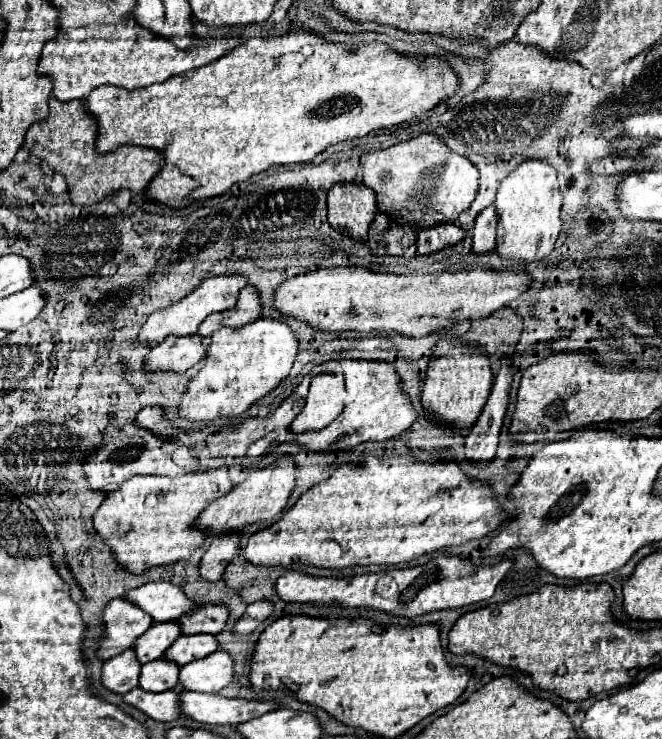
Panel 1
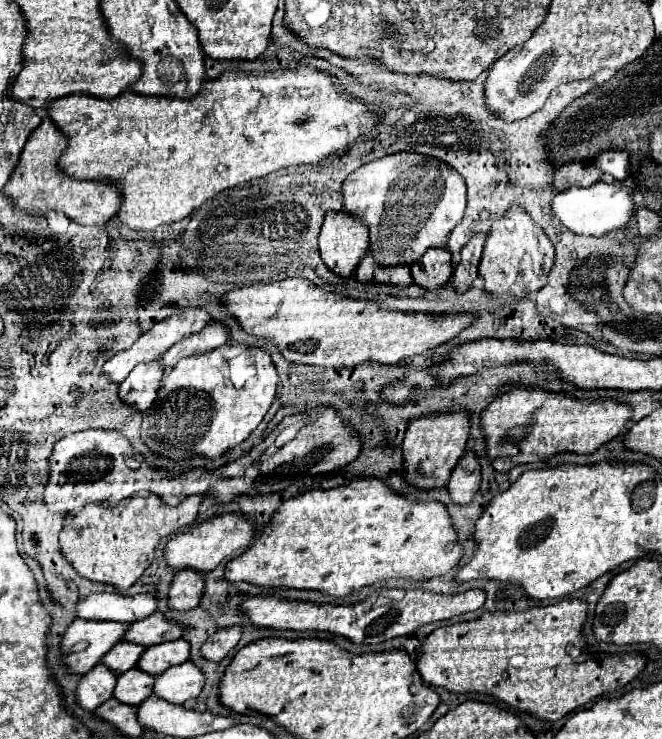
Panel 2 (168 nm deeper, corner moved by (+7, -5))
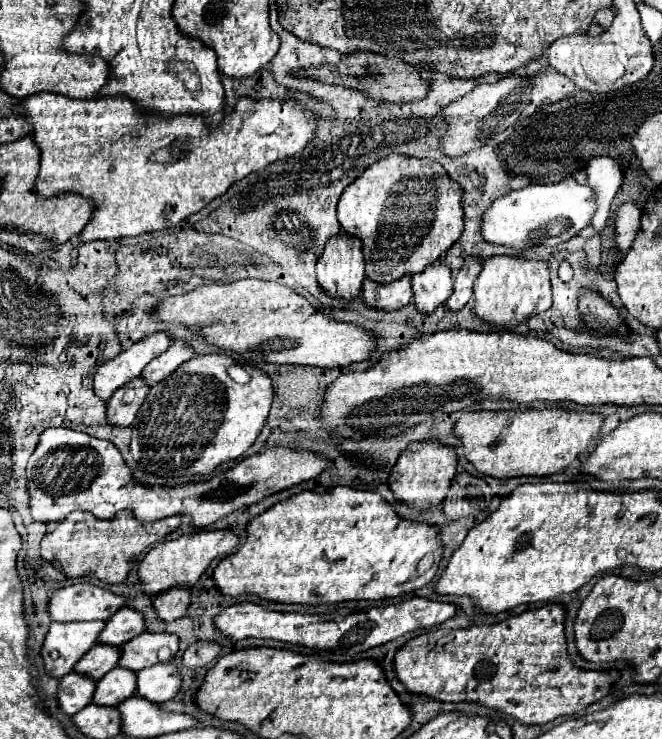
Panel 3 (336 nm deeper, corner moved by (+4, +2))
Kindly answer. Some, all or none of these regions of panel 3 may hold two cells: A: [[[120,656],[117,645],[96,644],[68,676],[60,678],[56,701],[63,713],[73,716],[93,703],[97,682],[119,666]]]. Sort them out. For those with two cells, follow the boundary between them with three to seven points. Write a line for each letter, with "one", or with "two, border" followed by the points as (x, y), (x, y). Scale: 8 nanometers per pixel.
A: two, border (72, 670), (89, 675), (97, 681)

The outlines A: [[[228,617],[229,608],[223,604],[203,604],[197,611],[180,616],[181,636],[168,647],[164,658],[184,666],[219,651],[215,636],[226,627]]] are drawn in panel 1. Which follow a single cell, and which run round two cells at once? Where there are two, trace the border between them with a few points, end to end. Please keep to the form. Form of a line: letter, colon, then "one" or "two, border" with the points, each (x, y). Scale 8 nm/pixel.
A: two, border (181, 636), (183, 634), (196, 633), (209, 633), (214, 636)

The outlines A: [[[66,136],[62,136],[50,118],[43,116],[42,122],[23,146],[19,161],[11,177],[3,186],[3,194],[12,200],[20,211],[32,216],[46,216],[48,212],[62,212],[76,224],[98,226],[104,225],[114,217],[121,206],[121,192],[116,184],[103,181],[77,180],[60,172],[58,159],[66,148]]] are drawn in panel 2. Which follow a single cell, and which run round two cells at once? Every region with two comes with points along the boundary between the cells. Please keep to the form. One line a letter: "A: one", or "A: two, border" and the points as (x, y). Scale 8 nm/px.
A: one

